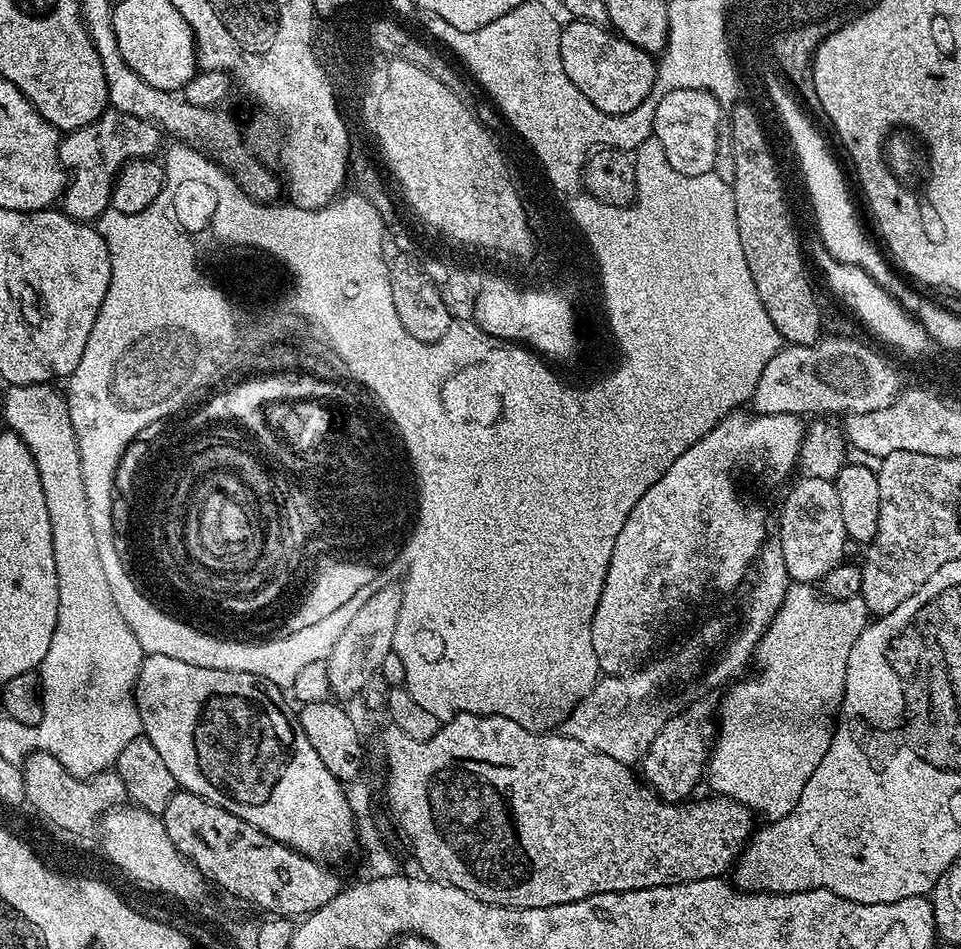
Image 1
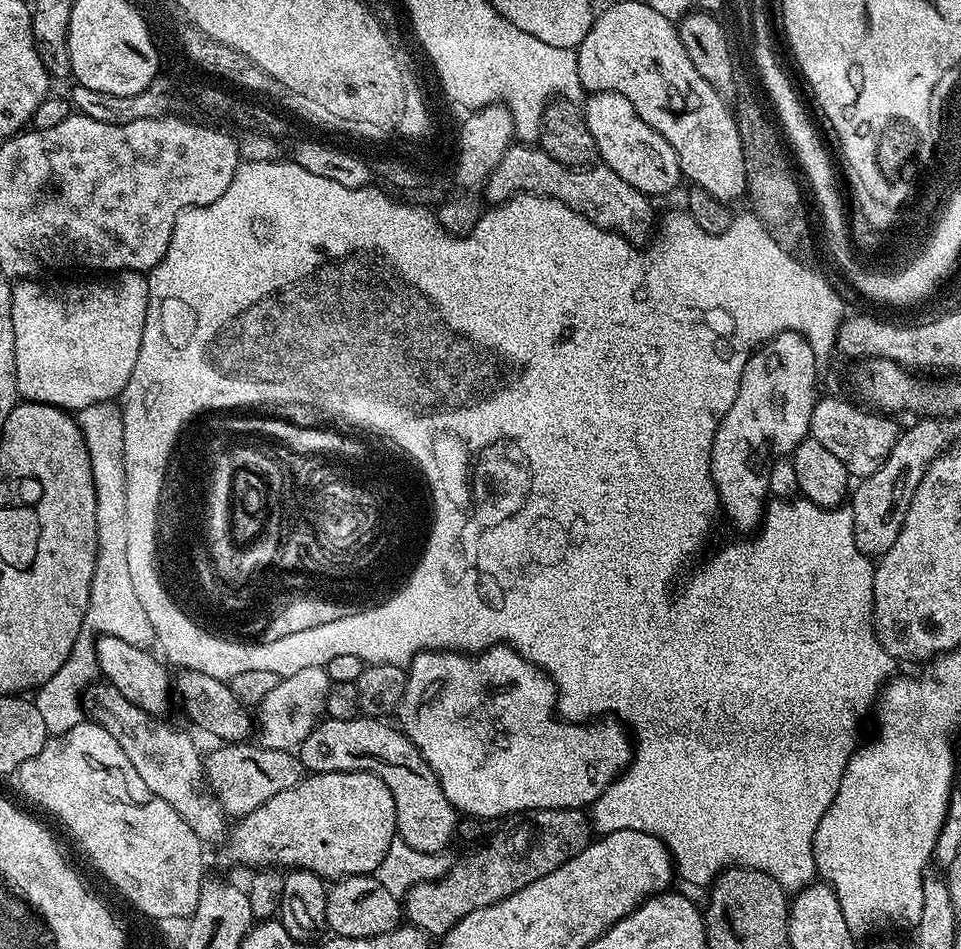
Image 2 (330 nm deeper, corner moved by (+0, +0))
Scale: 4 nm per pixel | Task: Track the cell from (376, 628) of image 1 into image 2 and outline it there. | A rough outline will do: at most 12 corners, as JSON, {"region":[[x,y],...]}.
{"region":[[327,667],[283,677],[258,705],[261,748],[291,752],[325,715]]}

